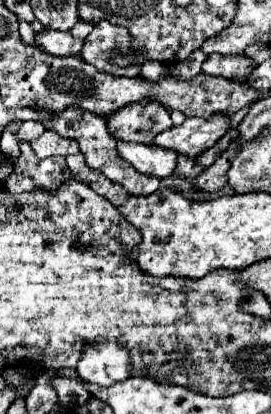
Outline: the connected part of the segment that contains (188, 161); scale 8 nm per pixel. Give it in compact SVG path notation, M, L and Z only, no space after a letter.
M179 156L177 160L177 170L181 176L187 176L191 180L195 180L201 172L203 172L203 166L195 162L195 158L187 158L187 156Z

